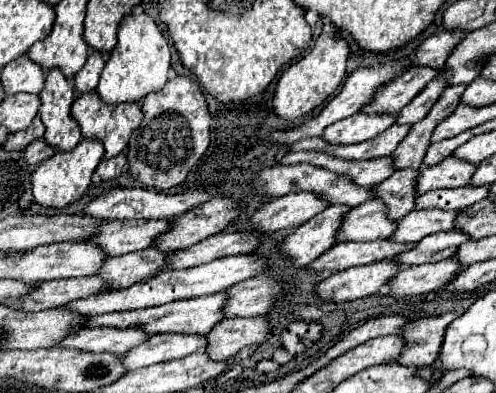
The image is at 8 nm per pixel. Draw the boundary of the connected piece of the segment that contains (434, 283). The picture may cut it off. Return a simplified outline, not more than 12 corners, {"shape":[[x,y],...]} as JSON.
{"shape":[[451,257],[413,265],[389,283],[393,297],[443,289],[461,271]]}

